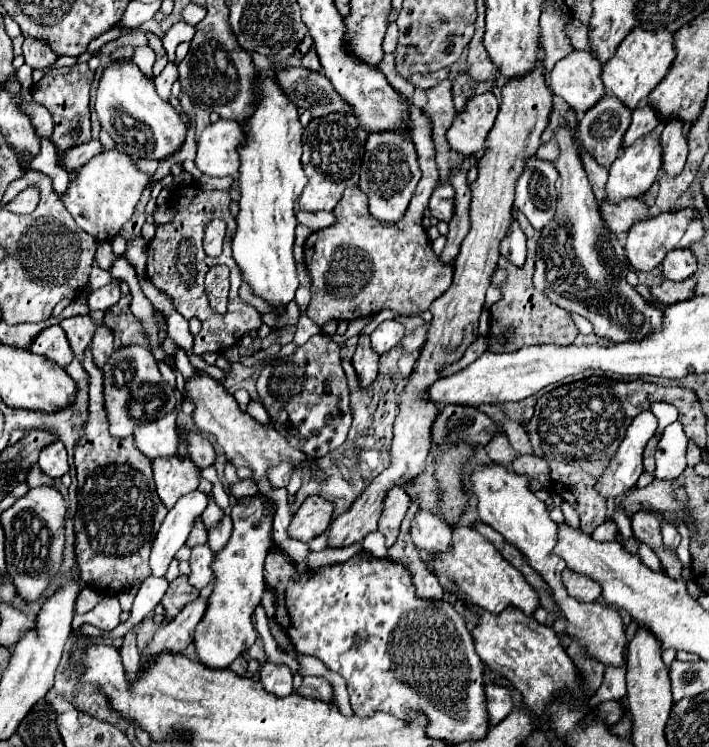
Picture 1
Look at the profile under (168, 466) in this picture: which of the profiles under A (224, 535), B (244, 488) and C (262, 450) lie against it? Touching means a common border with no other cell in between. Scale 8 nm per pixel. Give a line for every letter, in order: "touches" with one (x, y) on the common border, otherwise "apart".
A: apart
B: apart
C: apart

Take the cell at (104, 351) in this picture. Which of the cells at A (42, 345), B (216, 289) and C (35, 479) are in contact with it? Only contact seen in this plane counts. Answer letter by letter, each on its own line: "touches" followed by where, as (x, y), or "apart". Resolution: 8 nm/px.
A: apart
B: apart
C: apart

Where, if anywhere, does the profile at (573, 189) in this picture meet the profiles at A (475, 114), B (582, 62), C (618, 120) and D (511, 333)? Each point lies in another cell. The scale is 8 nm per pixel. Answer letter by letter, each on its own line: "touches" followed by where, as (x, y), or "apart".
A: apart
B: touches (574, 110)
C: touches (577, 125)
D: touches (544, 293)

